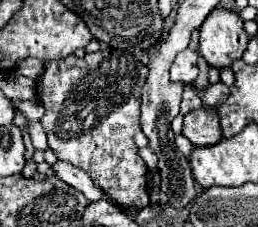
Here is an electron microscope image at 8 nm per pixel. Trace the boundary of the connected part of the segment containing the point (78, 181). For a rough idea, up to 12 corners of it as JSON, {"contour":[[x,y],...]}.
{"contour":[[57,162],[53,172],[85,194],[89,202],[109,200],[99,186],[91,182],[83,170],[71,164]]}

